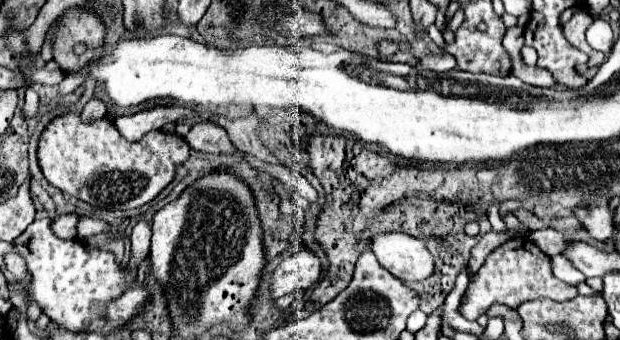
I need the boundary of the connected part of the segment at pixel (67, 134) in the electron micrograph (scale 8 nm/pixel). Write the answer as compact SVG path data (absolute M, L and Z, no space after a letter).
M76 113L56 117L38 141L38 161L44 177L60 191L94 207L126 211L150 203L174 177L176 165L188 159L190 147L176 133L150 131L136 143L126 143L112 121L82 123Z

